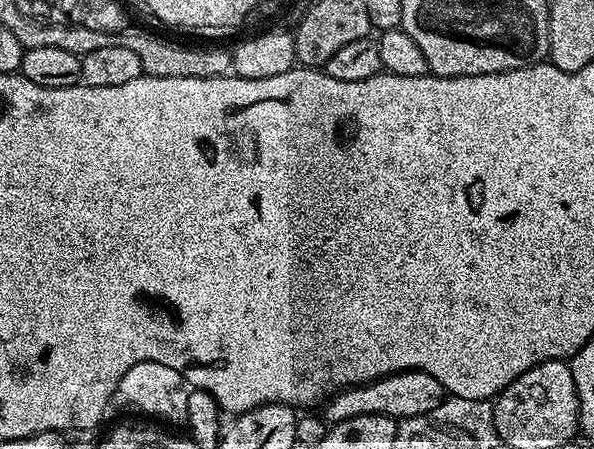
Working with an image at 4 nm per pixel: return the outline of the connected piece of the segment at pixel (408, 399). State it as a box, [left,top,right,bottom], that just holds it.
[322,370,444,424]

